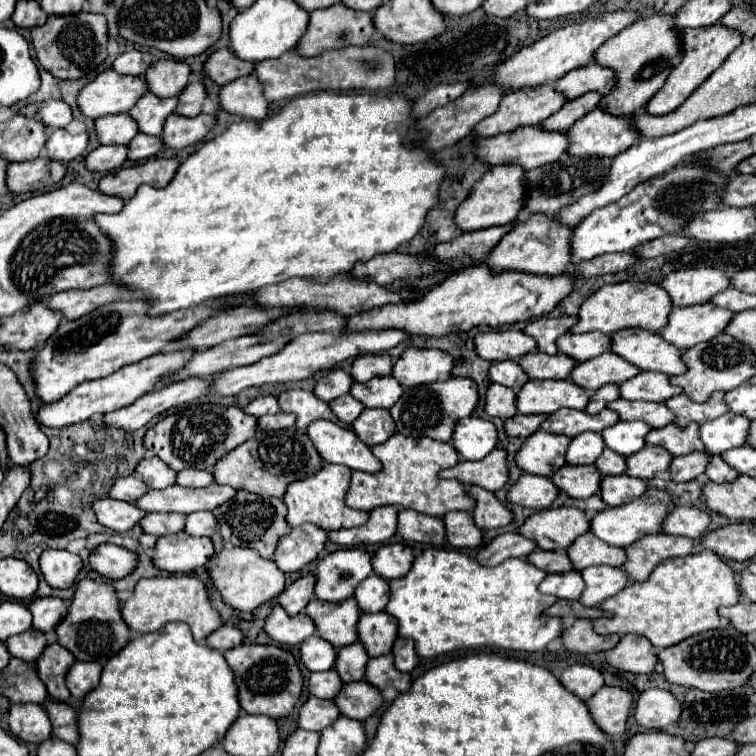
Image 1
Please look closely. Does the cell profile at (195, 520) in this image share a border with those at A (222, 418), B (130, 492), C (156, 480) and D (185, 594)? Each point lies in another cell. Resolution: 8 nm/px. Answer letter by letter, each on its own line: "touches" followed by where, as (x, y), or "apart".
A: apart
B: apart
C: apart
D: apart

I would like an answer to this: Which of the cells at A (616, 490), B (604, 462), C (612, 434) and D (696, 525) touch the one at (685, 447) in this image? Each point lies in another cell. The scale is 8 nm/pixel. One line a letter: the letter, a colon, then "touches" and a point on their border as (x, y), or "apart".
A: apart
B: apart
C: touches (645, 435)
D: apart

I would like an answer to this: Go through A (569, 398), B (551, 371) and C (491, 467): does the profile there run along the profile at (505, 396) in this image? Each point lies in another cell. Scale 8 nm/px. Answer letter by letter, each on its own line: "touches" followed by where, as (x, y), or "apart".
A: touches (514, 402)
B: apart
C: apart

